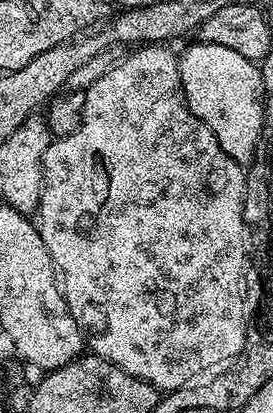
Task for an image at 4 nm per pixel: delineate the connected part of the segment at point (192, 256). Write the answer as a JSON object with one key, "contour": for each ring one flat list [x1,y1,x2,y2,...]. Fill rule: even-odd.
{"contour":[[164,43,139,46,129,52,132,53,129,57,128,54,121,56,119,62,110,71,106,71,106,75,102,75,102,79,94,82,89,89,83,90,84,110,80,130,54,139,46,147,44,193,40,196,38,210,38,228,42,235,42,243,46,243,46,251,50,251,52,261,56,265,64,298,74,319,88,331,96,325,92,317,100,313,101,319,104,320,104,326,93,337,91,334,91,352,161,391,182,389,185,385,195,382,201,375,239,358,244,352,250,324,248,293,244,290,244,268,250,265,250,234,244,223,246,173,237,161,230,159,230,155,222,151,222,147,218,147,214,131,210,131,210,127,206,127,206,123,202,123,202,119,198,119,198,115,190,111,180,78,180,58,168,49,171,48]]}

